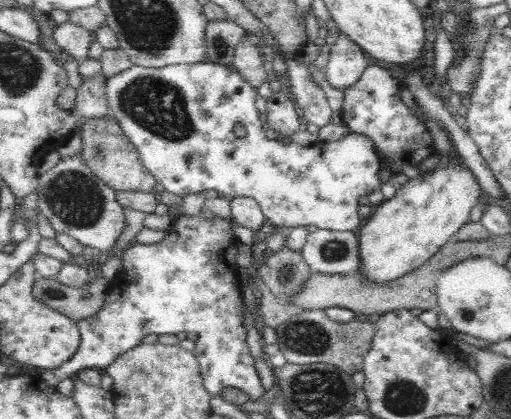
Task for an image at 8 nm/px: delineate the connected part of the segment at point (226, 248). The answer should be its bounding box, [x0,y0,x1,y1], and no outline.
[39,214,267,402]

